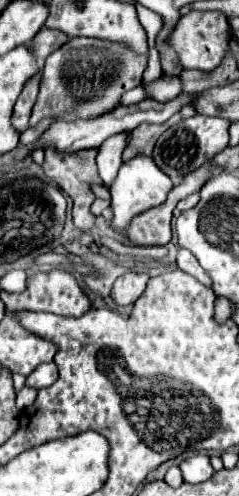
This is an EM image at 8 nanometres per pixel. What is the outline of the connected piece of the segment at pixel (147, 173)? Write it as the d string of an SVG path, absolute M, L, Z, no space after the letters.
M138 156L130 162L126 162L122 168L120 168L120 174L116 178L116 182L110 186L110 192L112 192L112 202L110 202L110 208L112 208L112 228L122 236L126 238L126 230L130 226L130 220L150 208L156 208L160 206L166 198L168 198L168 192L172 190L172 180L154 164L152 158L146 158L146 156Z

